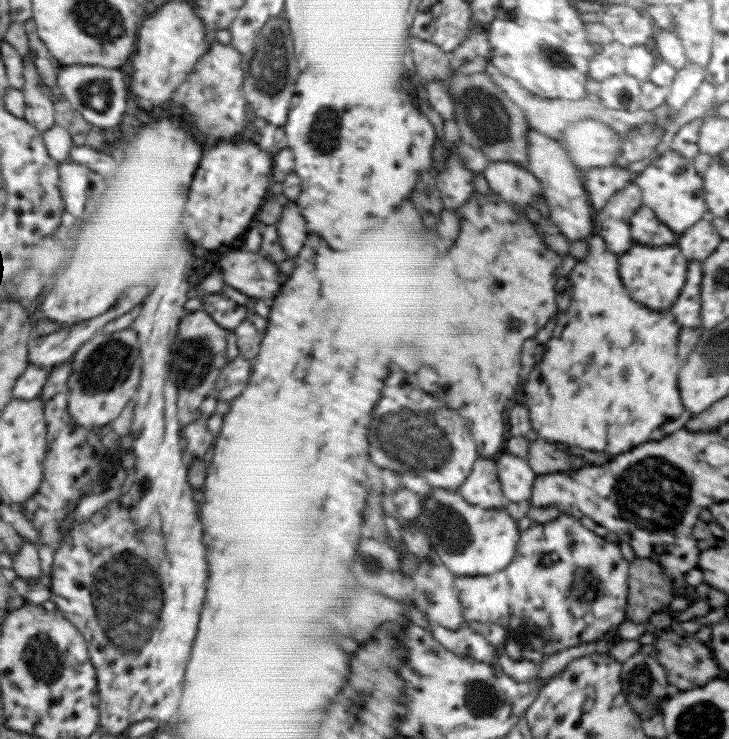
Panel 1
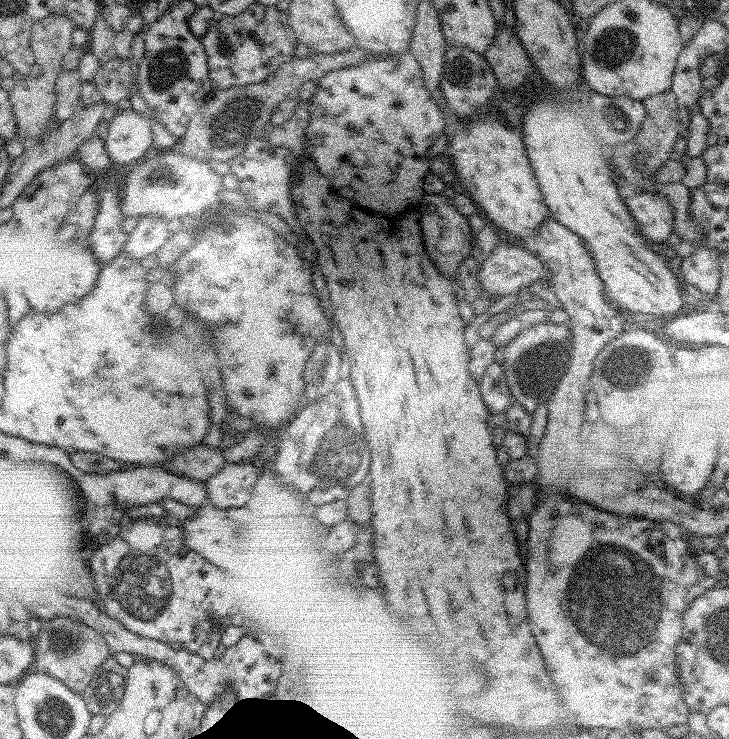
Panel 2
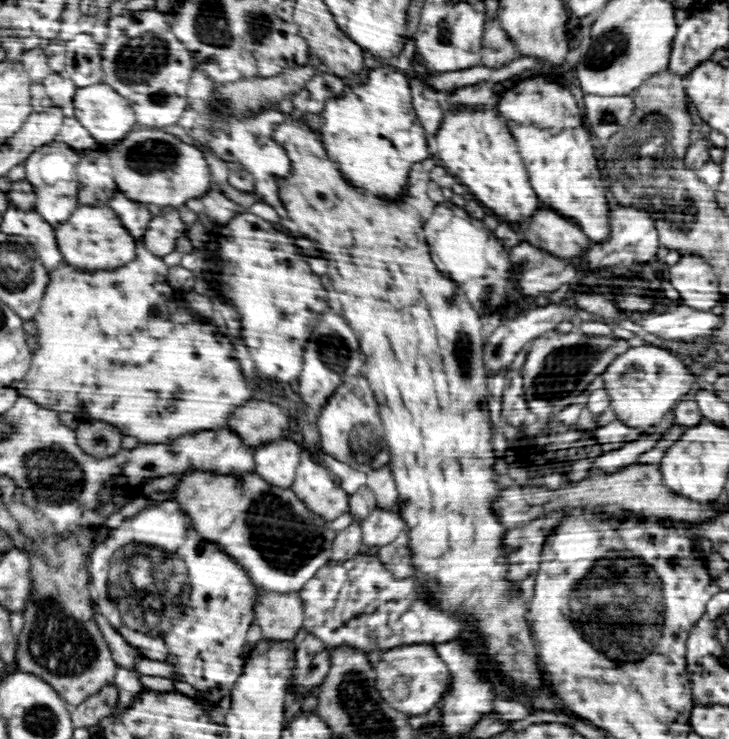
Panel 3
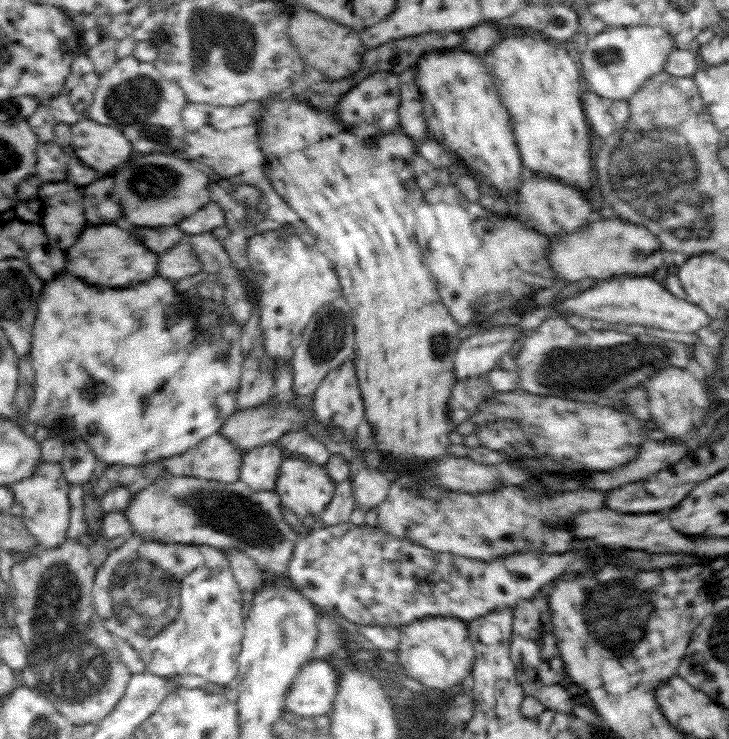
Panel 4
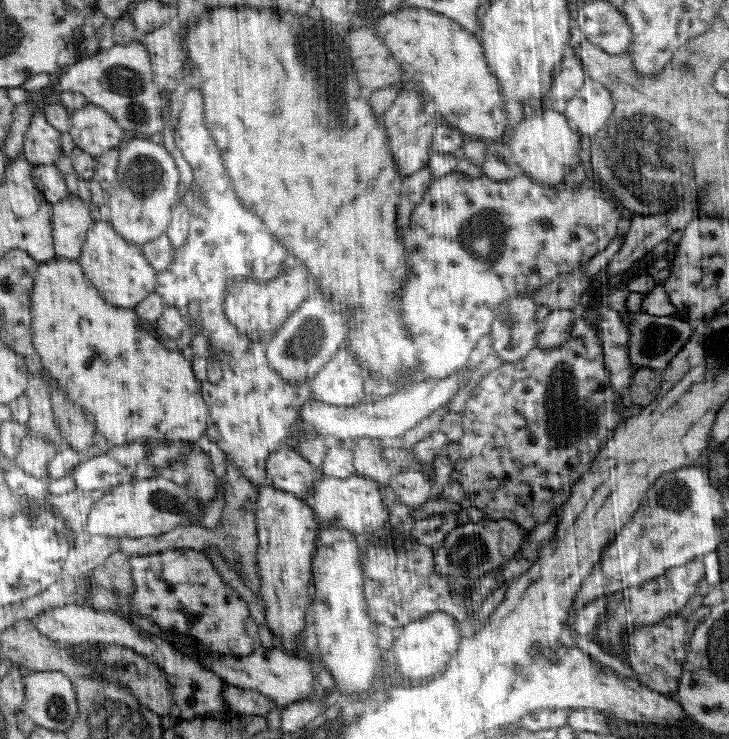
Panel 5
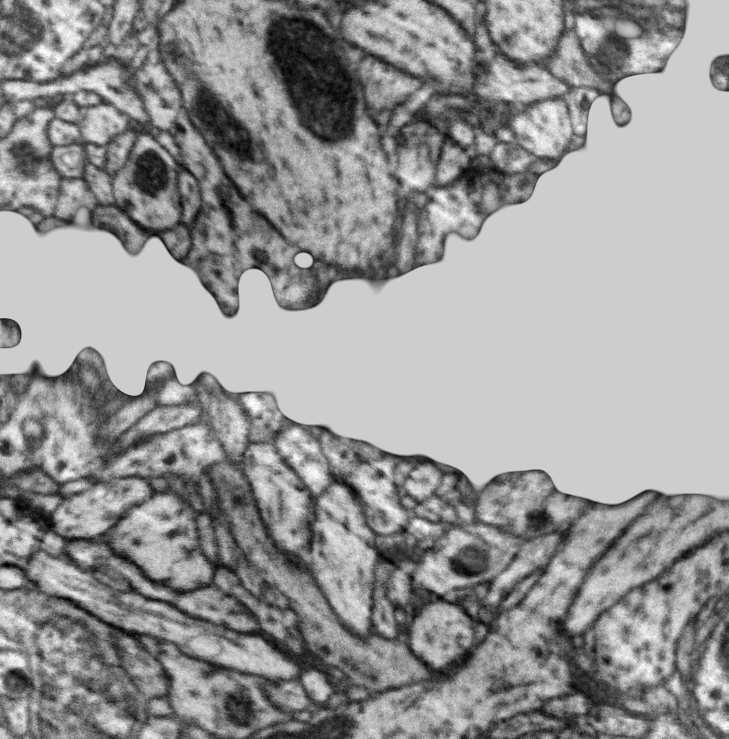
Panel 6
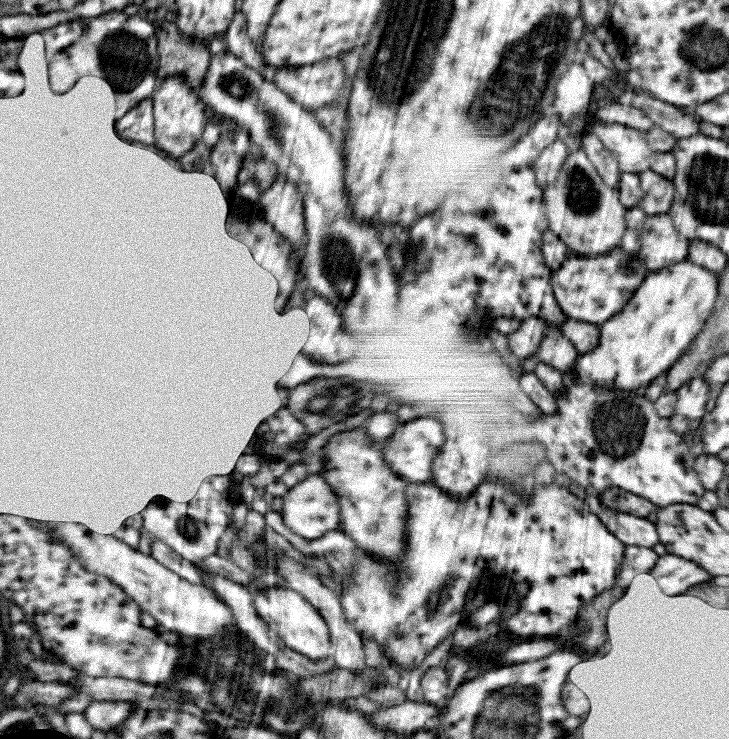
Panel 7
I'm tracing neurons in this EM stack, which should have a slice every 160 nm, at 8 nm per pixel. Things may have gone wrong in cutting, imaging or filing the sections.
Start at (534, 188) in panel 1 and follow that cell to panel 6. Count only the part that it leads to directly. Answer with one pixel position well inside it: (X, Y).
(146, 195)

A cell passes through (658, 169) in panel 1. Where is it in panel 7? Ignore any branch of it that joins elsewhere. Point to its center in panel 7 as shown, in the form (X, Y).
(662, 245)

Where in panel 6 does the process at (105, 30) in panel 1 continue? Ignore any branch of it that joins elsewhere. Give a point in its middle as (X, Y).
(503, 82)

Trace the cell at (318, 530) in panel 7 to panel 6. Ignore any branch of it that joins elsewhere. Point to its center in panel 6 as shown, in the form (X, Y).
(372, 488)

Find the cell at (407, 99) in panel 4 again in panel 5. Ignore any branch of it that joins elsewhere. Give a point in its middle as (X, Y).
(409, 131)

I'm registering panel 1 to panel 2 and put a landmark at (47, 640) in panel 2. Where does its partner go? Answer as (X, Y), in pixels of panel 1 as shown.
(700, 638)

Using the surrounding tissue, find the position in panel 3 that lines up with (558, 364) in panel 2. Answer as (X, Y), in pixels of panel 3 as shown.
(567, 375)

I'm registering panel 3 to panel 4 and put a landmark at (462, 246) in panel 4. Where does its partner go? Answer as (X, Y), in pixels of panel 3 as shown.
(474, 249)

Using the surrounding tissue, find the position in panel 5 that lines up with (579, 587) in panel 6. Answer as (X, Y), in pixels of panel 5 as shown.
(566, 592)

